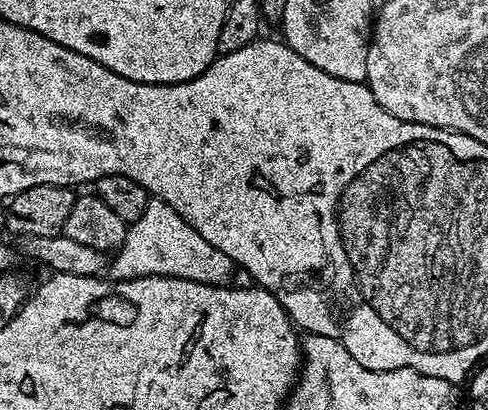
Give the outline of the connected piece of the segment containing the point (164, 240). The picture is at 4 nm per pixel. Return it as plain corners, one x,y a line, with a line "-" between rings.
148,197
145,212
141,220
130,223
127,238
119,249
114,251
109,262
109,278
112,282
128,282
145,276
169,276
181,280
193,280
197,284
225,286
232,281
231,273
237,267
225,252
213,248
197,228
193,228
167,202
159,198

